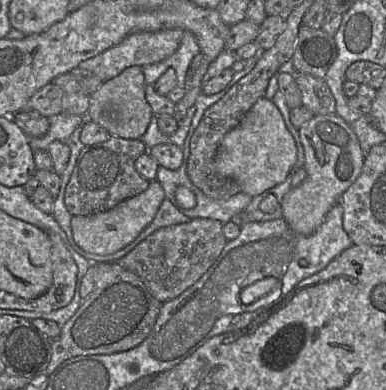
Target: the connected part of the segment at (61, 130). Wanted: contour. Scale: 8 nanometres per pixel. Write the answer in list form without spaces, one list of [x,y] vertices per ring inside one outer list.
[[[60,113],[48,117],[49,129],[47,133],[42,137],[28,137],[29,144],[34,150],[44,150],[54,140],[59,140],[68,144],[68,140],[74,130],[82,124],[86,119],[86,116]]]

